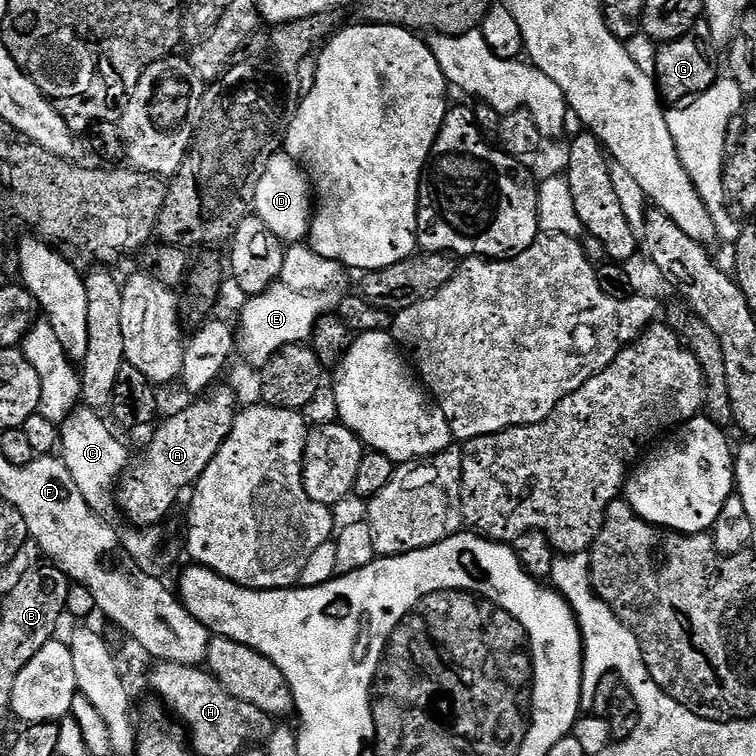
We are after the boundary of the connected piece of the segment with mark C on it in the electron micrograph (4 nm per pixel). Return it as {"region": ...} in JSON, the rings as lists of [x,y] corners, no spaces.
{"region":[[[85,404],[72,411],[59,429],[60,457],[90,508],[104,516],[106,512],[115,509],[116,487],[129,467],[130,459],[127,448],[98,415],[95,409]]]}

